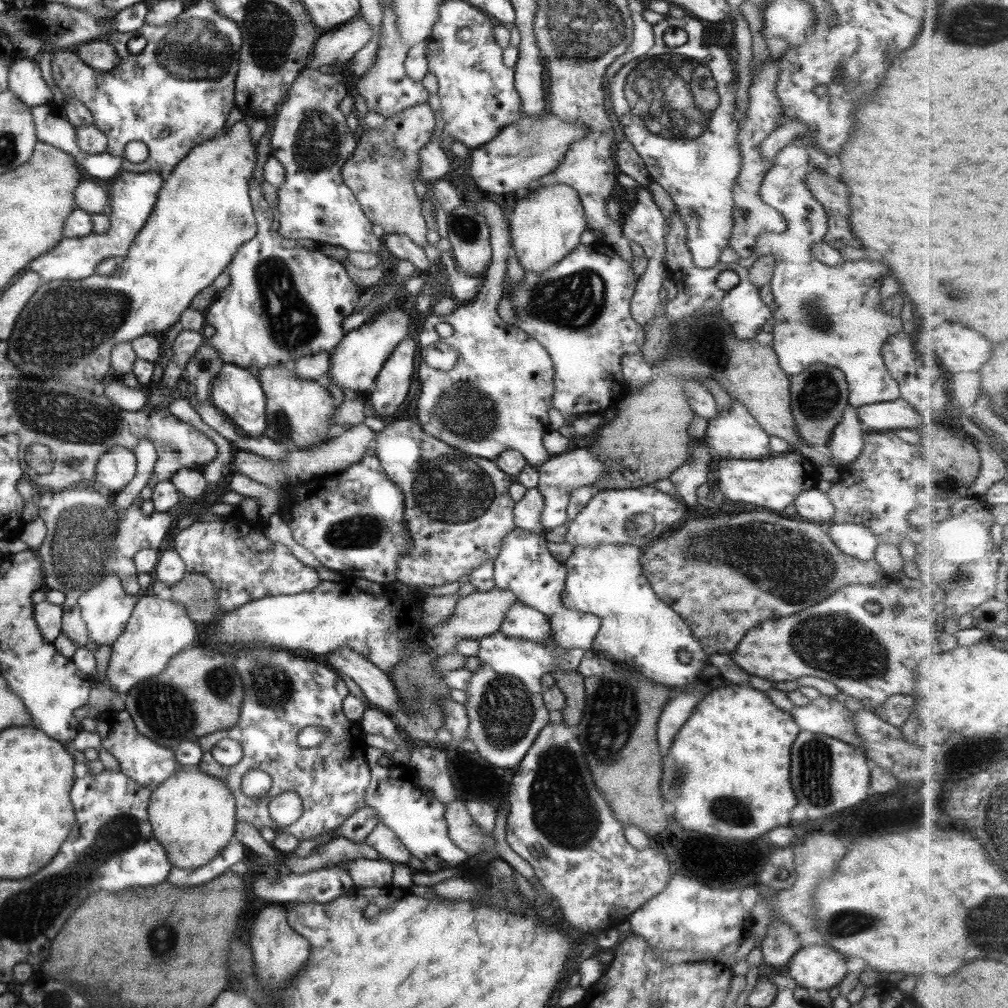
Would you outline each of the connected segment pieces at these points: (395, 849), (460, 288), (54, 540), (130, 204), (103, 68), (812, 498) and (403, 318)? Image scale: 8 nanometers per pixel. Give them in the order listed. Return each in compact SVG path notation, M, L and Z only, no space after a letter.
M377 823L375 828L365 837L365 844L371 845L381 858L391 863L407 864L409 852L405 850L401 841L381 823Z
M440 252L436 255L440 257L441 263L446 266L447 280L449 281L453 298L456 298L460 304L471 302L483 285L483 277L477 276L473 278L471 275L465 276L465 273L459 274L457 268L454 266L455 263L450 252Z
M75 486L60 492L43 489L38 497L38 518L43 520L46 527L42 544L35 550L41 564L43 589L58 590L66 596L60 606L62 618L59 632L76 648L81 648L87 642L88 632L80 618L78 598L109 574L117 577L125 593L142 593L142 588L137 584L138 572L133 564L133 556L143 548L159 550L172 519L169 514L156 511L143 516L138 501L130 504L126 512L119 516L112 503L112 495L105 498L94 490L82 490Z
M157 171L148 173L119 172L117 179L111 184L108 191L111 215L107 217L107 229L105 233L91 233L79 238L61 237L59 242L47 250L45 254L31 260L29 271L35 272L44 282L56 280L81 280L91 276L95 270L95 264L99 264L105 258L115 256L119 258L127 252L129 244L135 235L145 224L147 216L156 201L157 193L163 184L164 176Z
M105 40L83 42L74 48L74 52L80 63L98 72L111 72L119 61L119 56L115 55L114 49Z
M816 488L801 492L798 498L792 503L795 512L801 519L811 523L826 526L834 514L833 505L827 498L827 493L820 492Z
M389 305L377 317L373 317L369 324L346 332L329 354L329 370L325 374L327 382L333 382L340 390L349 388L354 392L370 392L384 360L387 360L401 339L408 337L409 319L409 314L397 305Z

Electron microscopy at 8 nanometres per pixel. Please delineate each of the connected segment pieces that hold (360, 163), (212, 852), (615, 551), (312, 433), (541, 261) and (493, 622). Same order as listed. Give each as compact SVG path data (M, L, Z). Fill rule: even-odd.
M427 102L406 107L385 117L379 129L369 127L364 134L358 134L357 147L340 170L343 184L351 189L371 224L381 226L384 234L405 235L428 252L427 226L421 216L421 200L413 191L413 180L419 180L419 150L430 142L433 132L433 112Z
M182 766L150 791L147 820L172 867L197 868L216 858L234 838L235 799L223 781Z
M599 544L596 548L584 548L584 546L575 546L571 555L563 562L565 566L565 571L567 576L565 577L564 582L564 594L561 595L561 601L563 601L563 607L567 609L575 609L578 611L583 611L589 614L594 615L597 619L600 620L600 627L598 632L594 637L592 642L593 648L592 652L603 652L609 654L612 660L614 661L614 667L623 666L624 668L635 669L643 677L647 677L652 683L663 684L664 687L692 687L696 685L703 685L703 679L700 675L703 669L707 669L707 665L710 665L709 660L707 660L707 654L703 652L700 644L695 640L691 634L691 629L688 627L686 622L681 622L680 616L677 616L671 608L667 608L659 598L655 598L655 593L651 588L650 584L647 582L645 576L643 576L641 564L639 564L641 550L633 545L623 544L623 545L611 545L611 544ZM679 652L687 652L689 656L689 662L683 664L677 659L677 654Z
M288 365L263 367L256 376L265 393L265 430L262 434L281 443L285 450L305 449L323 443L336 432L333 424L333 398L326 387L313 380L297 377Z
M555 183L542 186L515 200L508 218L508 228L510 246L523 272L541 273L579 244L579 236L585 230L583 207L577 192L569 185Z
M497 587L485 592L473 591L468 595L458 597L453 615L445 623L425 632L423 636L425 644L433 652L436 652L438 657L455 651L455 645L457 645L459 640L479 640L489 636L498 631L499 626L505 619L505 612L516 601L518 600L515 598L515 593L511 593L507 589L498 589Z

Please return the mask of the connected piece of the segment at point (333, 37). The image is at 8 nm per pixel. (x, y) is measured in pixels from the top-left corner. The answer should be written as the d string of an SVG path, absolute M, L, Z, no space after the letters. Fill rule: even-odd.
M356 17L343 23L334 31L329 31L317 38L310 56L312 68L342 64L350 61L372 37L373 30L369 23Z

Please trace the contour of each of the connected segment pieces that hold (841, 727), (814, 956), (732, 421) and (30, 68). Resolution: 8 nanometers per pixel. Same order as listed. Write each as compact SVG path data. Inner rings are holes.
M821 695L807 702L807 706L795 706L793 710L793 720L797 722L797 726L801 731L812 732L817 735L825 735L840 740L851 746L857 746L861 749L861 741L855 735L855 727L853 727L853 711L849 711L841 705L834 697Z
M803 946L789 960L787 972L796 987L829 991L844 978L846 960L829 946Z
M731 399L726 408L718 408L715 416L707 421L707 427L701 439L705 441L711 463L721 459L761 460L771 457L773 452L769 448L769 438L759 424L755 422L751 413L737 400Z
M18 55L8 66L7 88L29 108L49 104L52 94L41 78L35 60Z

